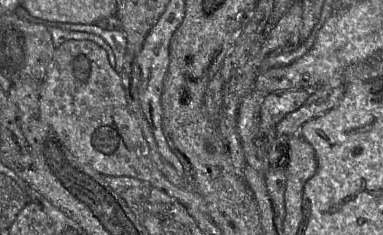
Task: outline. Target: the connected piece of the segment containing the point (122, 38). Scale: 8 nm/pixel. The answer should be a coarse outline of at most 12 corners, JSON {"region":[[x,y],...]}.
{"region":[[48,23],[64,30],[88,32],[112,48],[115,70],[122,72],[127,50],[123,29],[97,24]]}

